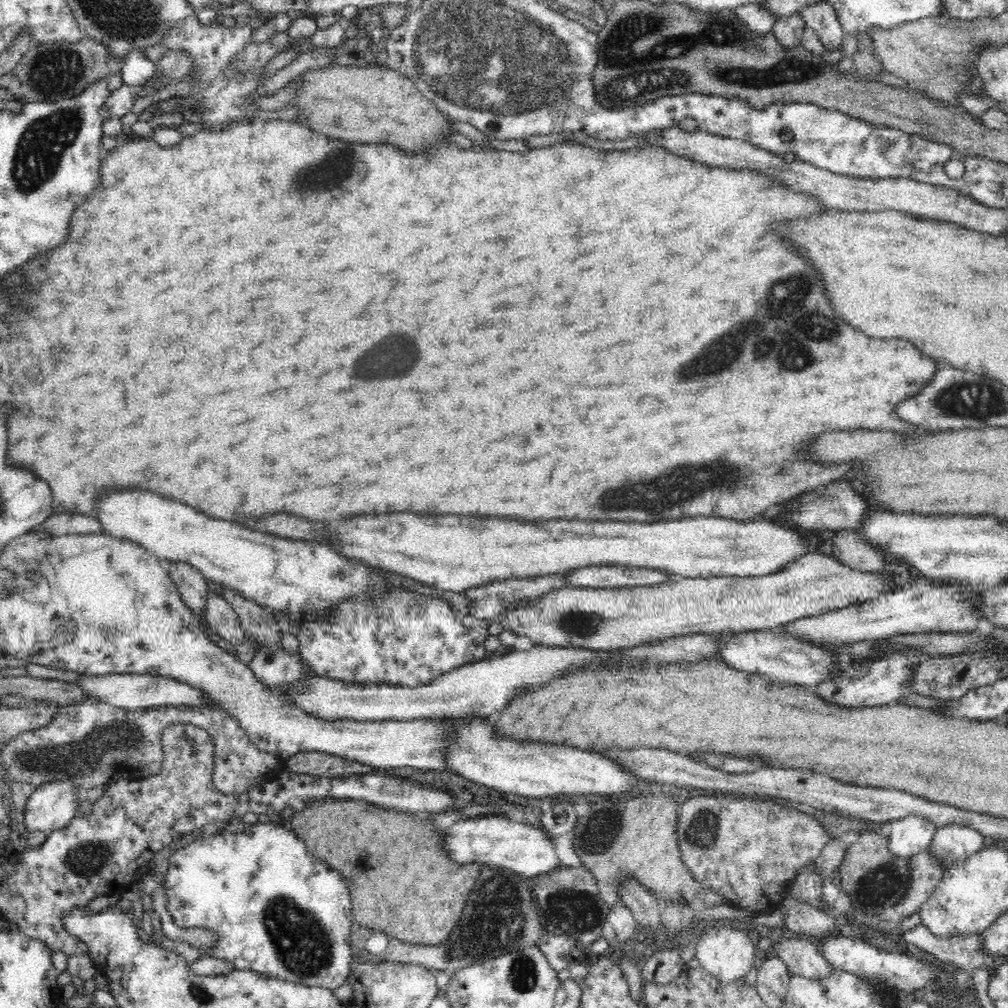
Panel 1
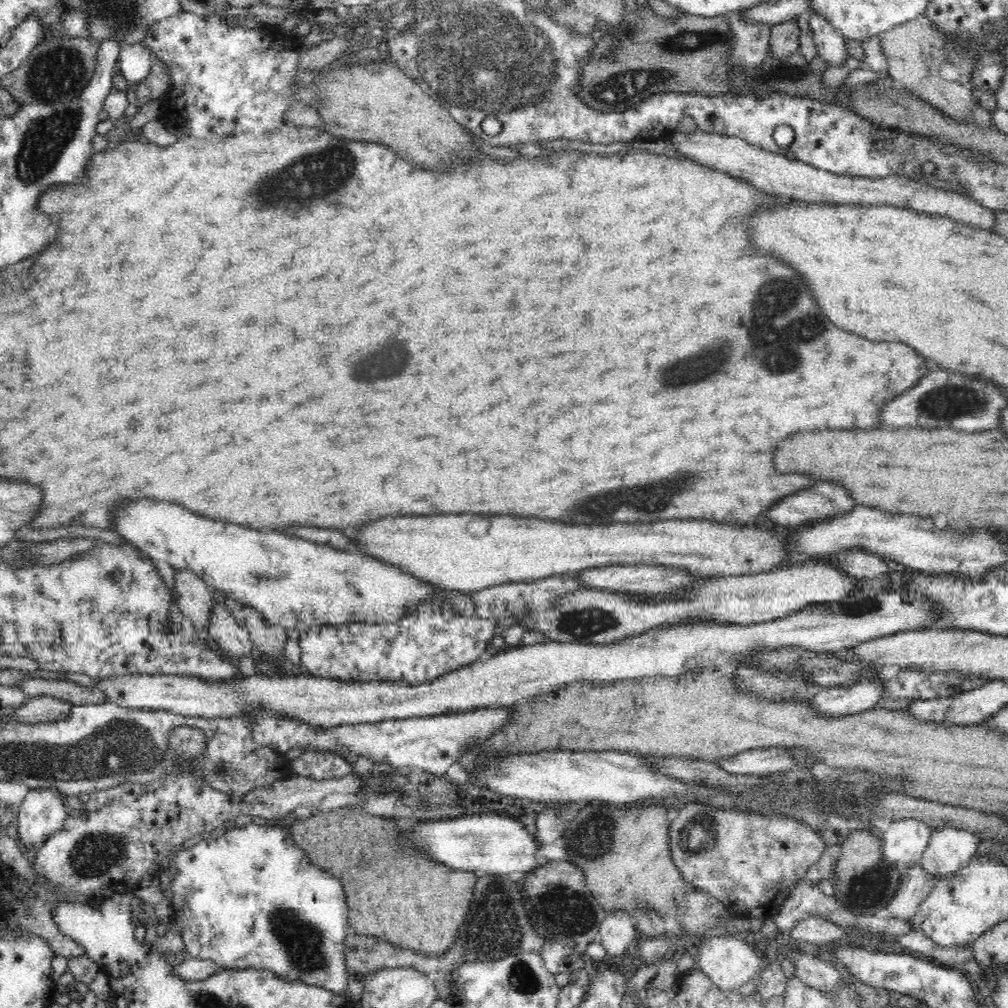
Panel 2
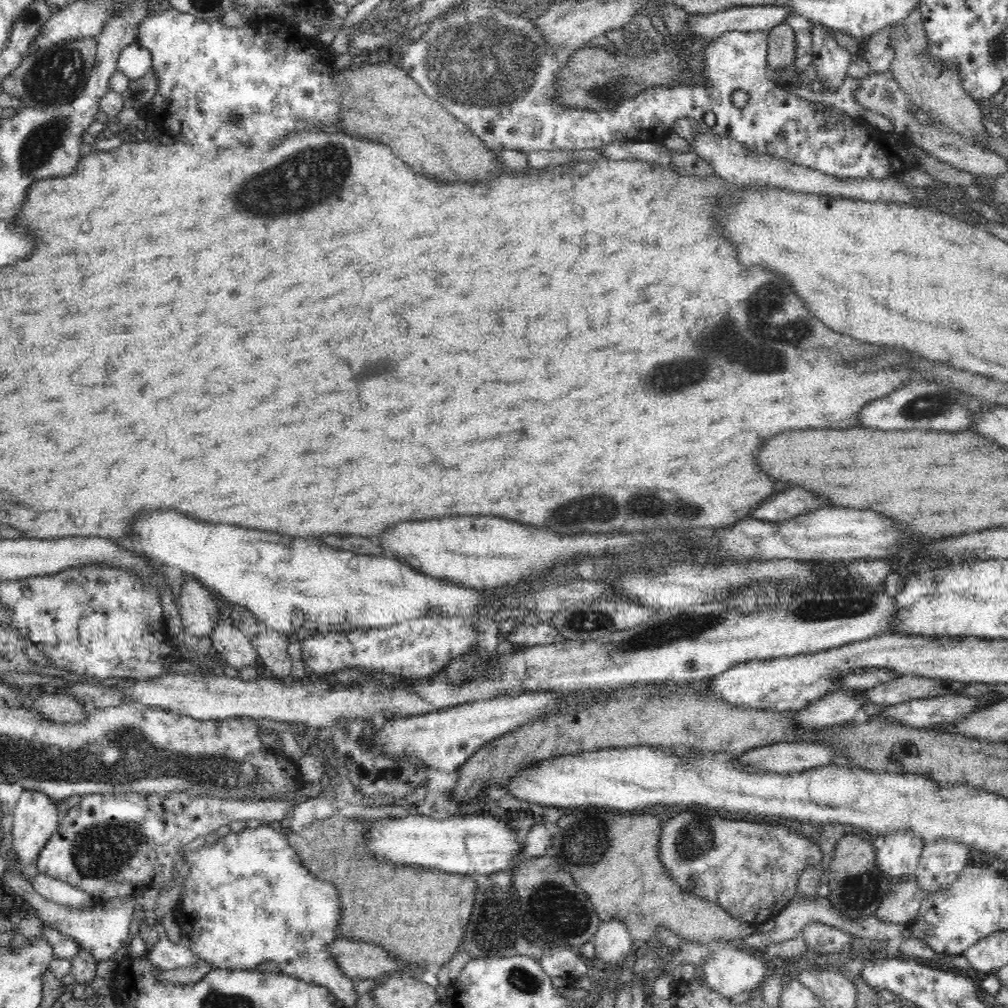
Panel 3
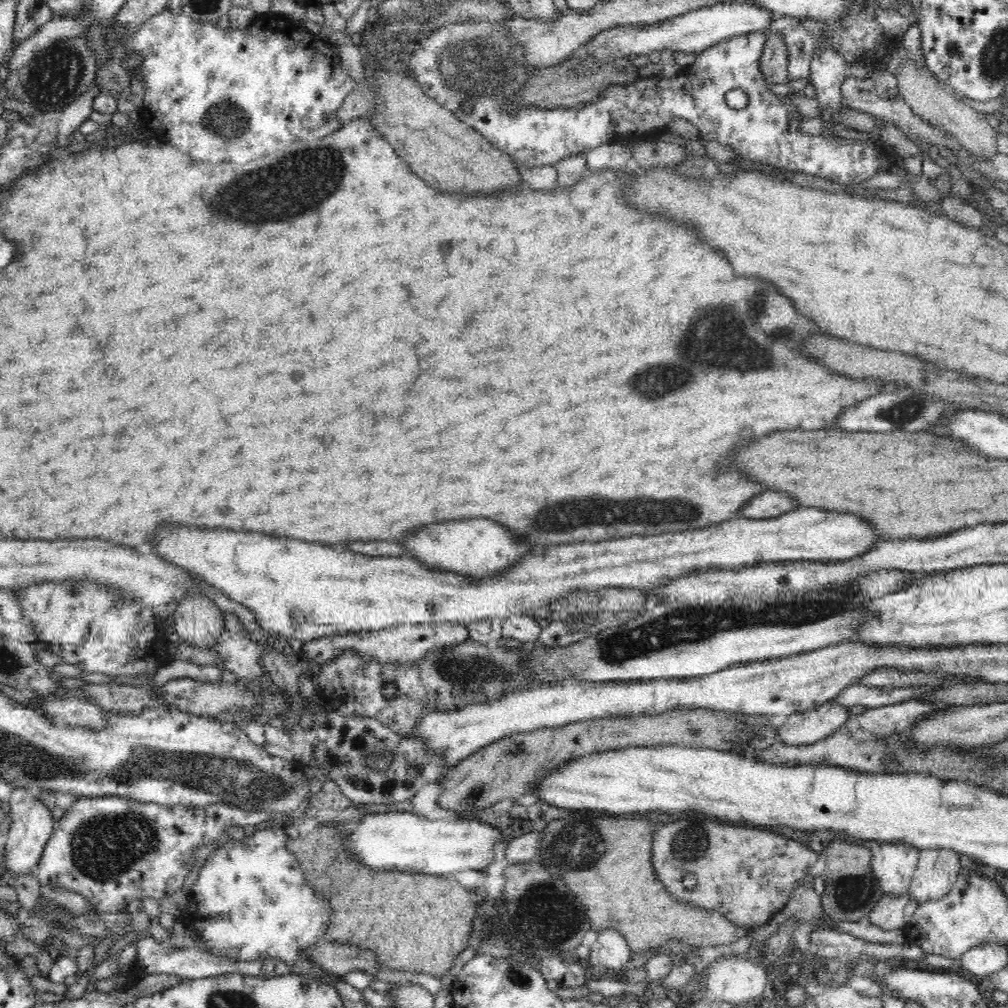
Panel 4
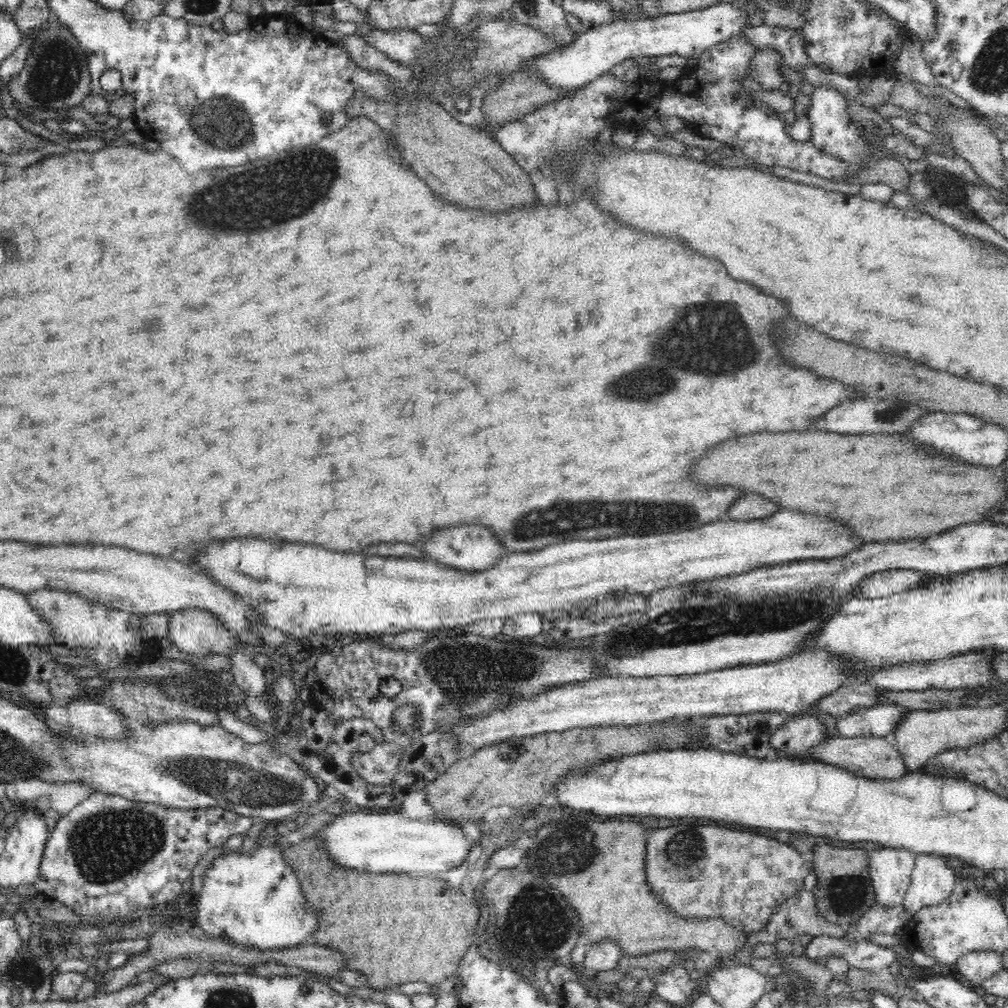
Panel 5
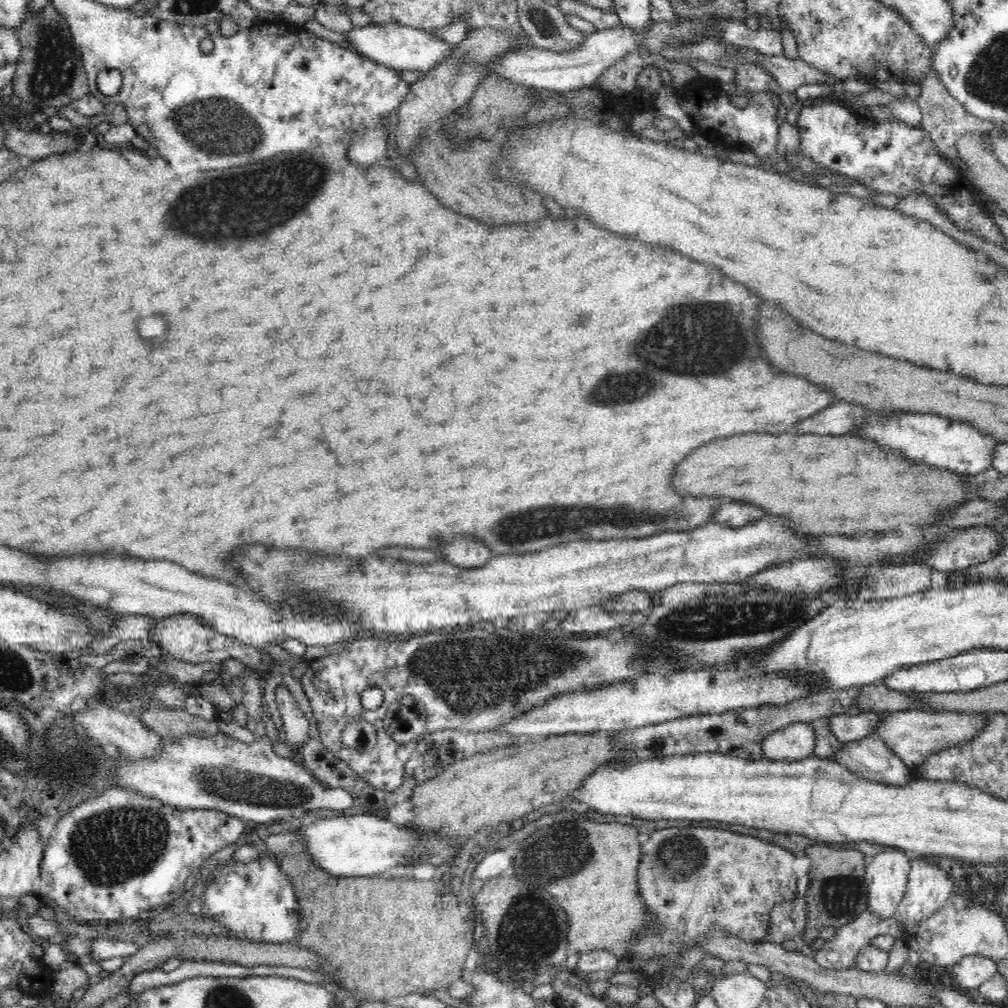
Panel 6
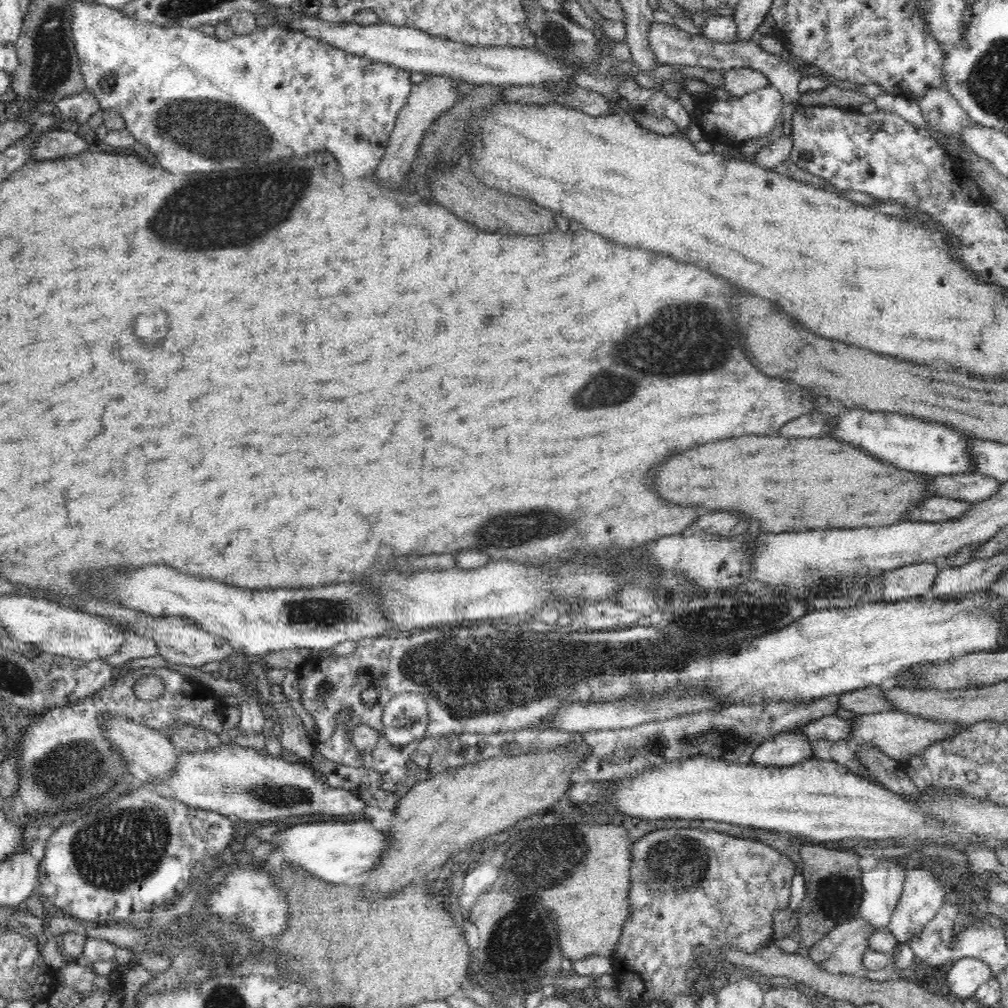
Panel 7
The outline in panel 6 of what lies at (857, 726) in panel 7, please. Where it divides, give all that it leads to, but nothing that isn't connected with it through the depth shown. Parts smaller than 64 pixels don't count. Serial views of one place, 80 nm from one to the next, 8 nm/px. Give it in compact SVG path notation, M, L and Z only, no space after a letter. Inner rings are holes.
M912 708L910 711L884 711L878 715L878 726L870 734L874 739L882 740L890 751L896 753L909 769L924 762L934 752L958 742L972 740L978 730L988 722L986 715L966 715L964 713L934 713Z

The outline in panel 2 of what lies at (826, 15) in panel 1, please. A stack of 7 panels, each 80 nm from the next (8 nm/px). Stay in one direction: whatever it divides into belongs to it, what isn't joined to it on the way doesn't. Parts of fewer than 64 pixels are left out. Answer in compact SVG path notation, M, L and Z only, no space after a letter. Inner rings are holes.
M816 13L809 18L809 27L812 29L817 56L826 63L826 70L834 66L842 67L849 56L844 46L845 36Z

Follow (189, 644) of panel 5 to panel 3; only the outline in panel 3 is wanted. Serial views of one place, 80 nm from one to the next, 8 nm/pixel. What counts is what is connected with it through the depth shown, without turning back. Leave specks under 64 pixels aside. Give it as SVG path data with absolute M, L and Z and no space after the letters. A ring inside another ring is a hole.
M196 579L187 580L181 587L177 608L184 634L194 634L198 639L211 638L221 616L219 606Z

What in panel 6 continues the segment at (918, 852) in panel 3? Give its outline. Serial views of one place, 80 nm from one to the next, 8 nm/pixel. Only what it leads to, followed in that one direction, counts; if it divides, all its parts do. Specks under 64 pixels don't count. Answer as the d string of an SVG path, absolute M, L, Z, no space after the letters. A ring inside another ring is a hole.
M881 850L874 857L864 872L868 889L866 911L882 920L893 916L906 892L912 859L913 856L905 851Z

